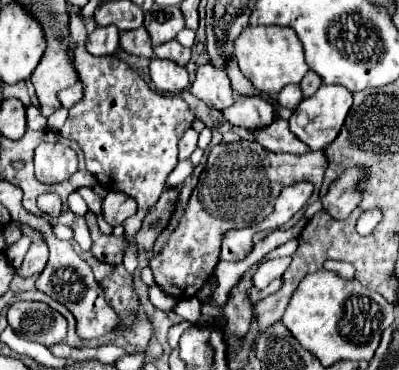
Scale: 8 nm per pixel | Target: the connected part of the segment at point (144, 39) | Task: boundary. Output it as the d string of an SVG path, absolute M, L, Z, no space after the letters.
M136 28L132 32L120 32L120 48L128 54L152 58L152 44L146 28Z

